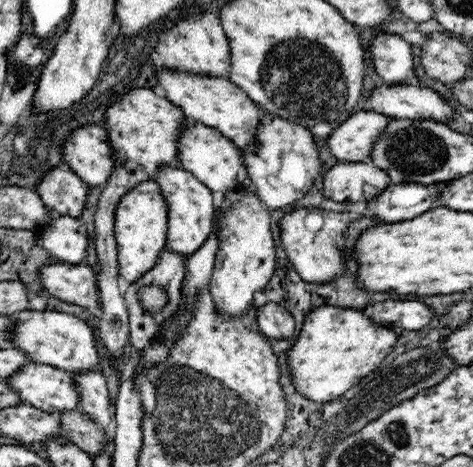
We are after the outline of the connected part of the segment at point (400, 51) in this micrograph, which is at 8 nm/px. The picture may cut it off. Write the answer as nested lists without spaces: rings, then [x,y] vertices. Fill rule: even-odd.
[[[380,33],[371,44],[371,60],[380,83],[385,85],[411,84],[415,60],[411,45],[399,35]]]

